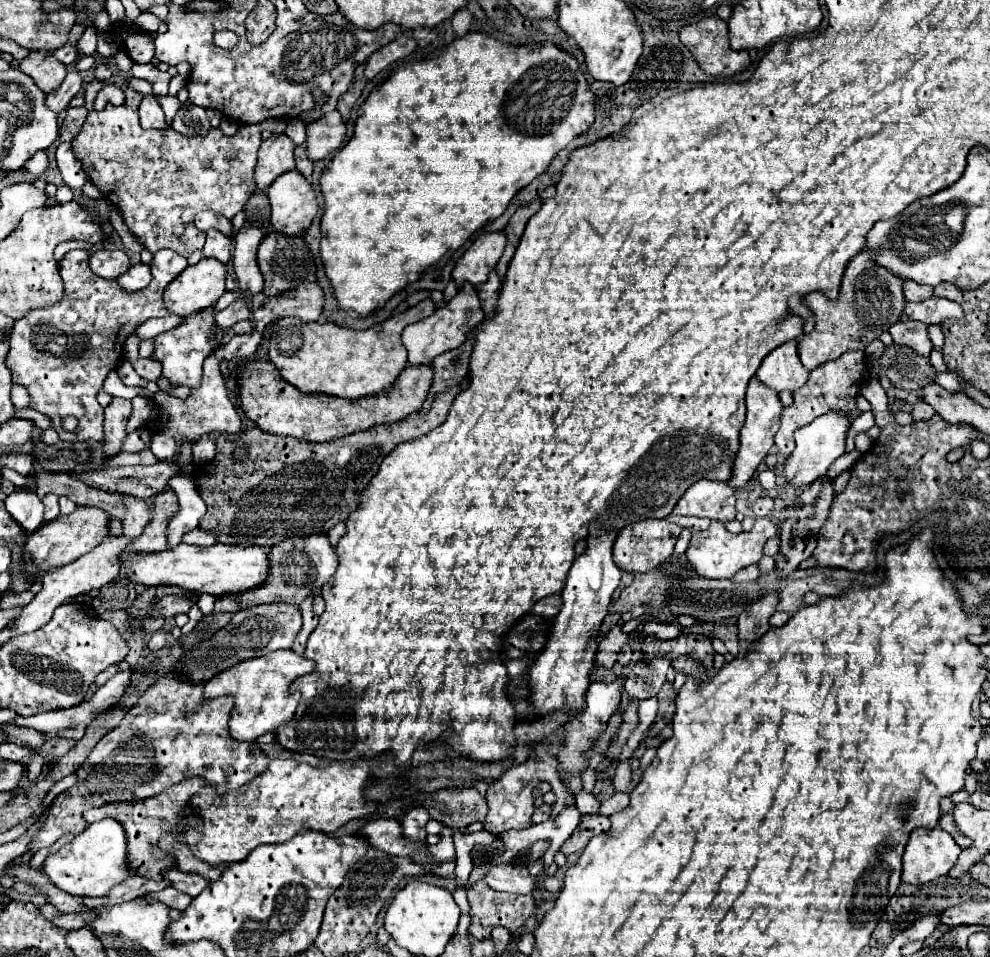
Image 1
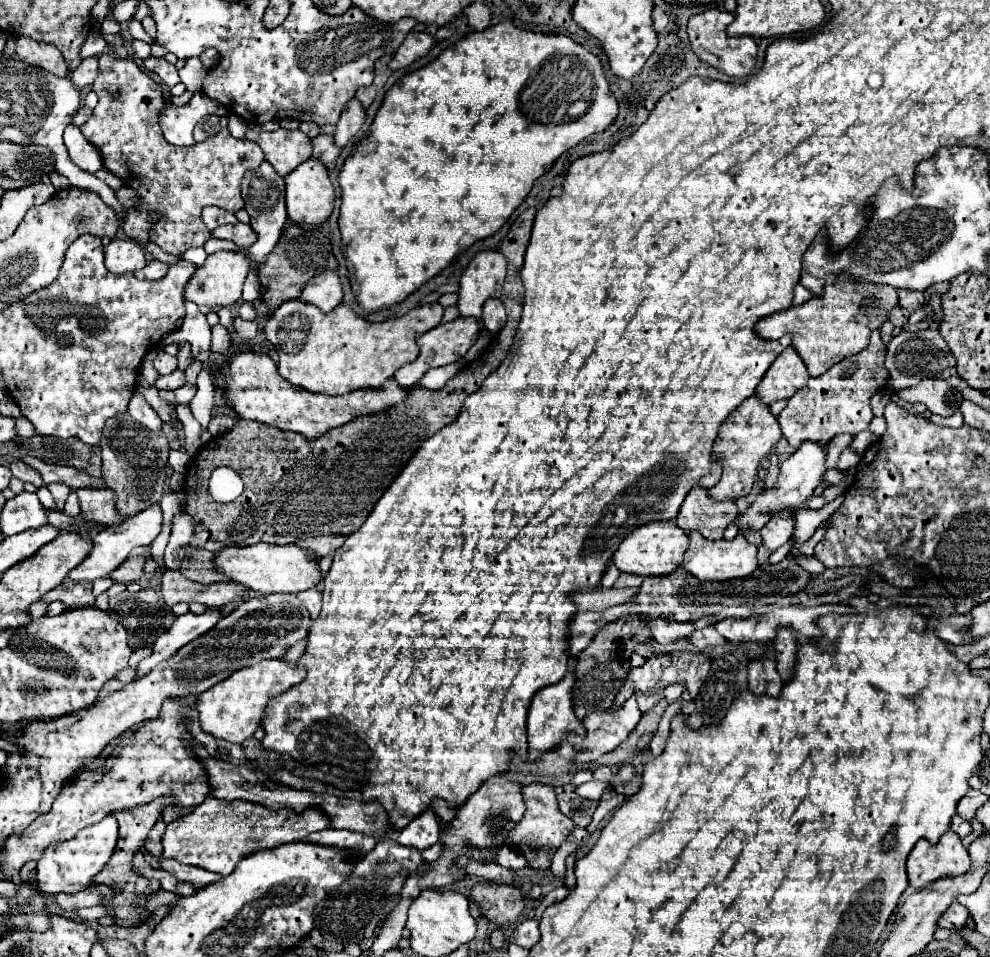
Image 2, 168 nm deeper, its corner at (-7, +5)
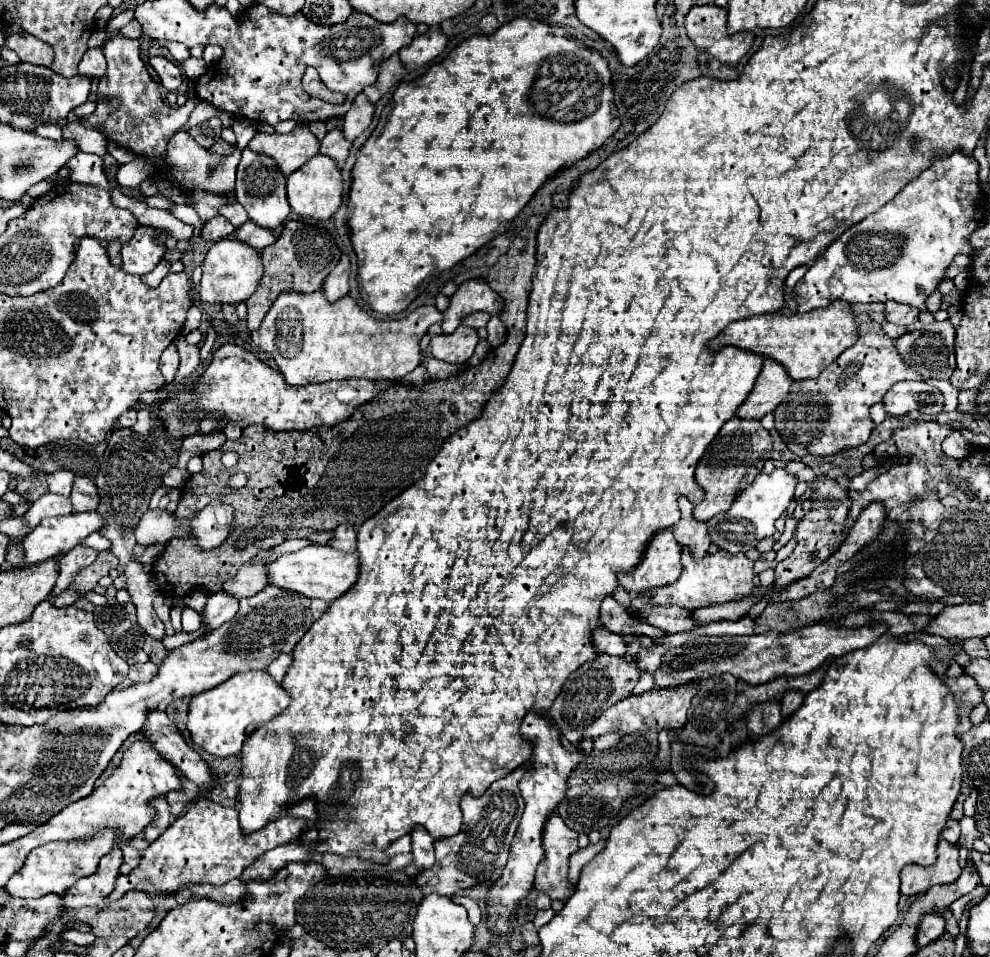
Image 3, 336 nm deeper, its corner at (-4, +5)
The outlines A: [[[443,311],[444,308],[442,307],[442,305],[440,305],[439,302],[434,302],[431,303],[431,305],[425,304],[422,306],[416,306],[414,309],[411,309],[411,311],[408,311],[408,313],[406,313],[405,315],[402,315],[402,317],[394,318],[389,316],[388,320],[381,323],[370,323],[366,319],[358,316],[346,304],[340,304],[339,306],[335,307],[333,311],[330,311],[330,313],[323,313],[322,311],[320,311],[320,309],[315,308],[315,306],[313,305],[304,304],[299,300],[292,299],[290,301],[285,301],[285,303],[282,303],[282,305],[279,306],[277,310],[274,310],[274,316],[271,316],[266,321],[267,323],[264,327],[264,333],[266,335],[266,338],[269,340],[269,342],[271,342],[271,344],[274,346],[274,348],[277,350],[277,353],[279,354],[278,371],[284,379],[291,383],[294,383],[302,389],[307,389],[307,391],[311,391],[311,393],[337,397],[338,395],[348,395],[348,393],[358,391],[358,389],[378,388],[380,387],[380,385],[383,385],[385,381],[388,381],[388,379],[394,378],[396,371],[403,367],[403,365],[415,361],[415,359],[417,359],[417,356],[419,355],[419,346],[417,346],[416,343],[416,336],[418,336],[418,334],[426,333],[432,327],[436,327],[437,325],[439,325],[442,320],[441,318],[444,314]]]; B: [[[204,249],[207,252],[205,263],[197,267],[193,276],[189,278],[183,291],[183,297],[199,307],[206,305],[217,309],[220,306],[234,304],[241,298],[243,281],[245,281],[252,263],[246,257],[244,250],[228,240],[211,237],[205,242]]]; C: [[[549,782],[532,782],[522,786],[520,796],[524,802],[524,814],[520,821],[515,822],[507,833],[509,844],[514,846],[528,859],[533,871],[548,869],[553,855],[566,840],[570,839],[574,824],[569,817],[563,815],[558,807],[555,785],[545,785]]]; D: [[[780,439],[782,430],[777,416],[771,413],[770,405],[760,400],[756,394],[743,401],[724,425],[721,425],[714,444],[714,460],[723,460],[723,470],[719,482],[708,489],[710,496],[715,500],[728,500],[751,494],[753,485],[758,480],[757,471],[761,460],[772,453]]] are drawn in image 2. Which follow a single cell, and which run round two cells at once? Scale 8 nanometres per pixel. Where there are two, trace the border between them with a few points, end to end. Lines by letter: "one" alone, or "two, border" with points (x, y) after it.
A: one
B: two, border (240, 249), (235, 251), (220, 249), (207, 254)
C: one
D: one

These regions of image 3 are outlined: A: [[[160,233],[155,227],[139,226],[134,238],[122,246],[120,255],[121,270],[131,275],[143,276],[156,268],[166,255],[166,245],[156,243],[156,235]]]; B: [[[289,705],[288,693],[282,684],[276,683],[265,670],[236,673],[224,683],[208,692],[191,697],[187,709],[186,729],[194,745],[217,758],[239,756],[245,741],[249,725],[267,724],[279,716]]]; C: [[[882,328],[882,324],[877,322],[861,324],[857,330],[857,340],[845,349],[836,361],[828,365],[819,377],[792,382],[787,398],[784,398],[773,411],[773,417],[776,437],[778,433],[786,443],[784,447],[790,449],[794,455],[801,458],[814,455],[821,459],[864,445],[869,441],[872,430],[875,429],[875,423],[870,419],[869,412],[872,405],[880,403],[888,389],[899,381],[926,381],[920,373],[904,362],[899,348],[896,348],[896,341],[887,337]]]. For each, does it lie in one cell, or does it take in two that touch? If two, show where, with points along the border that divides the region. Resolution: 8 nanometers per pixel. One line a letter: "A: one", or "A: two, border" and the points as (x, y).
A: one
B: one
C: one

